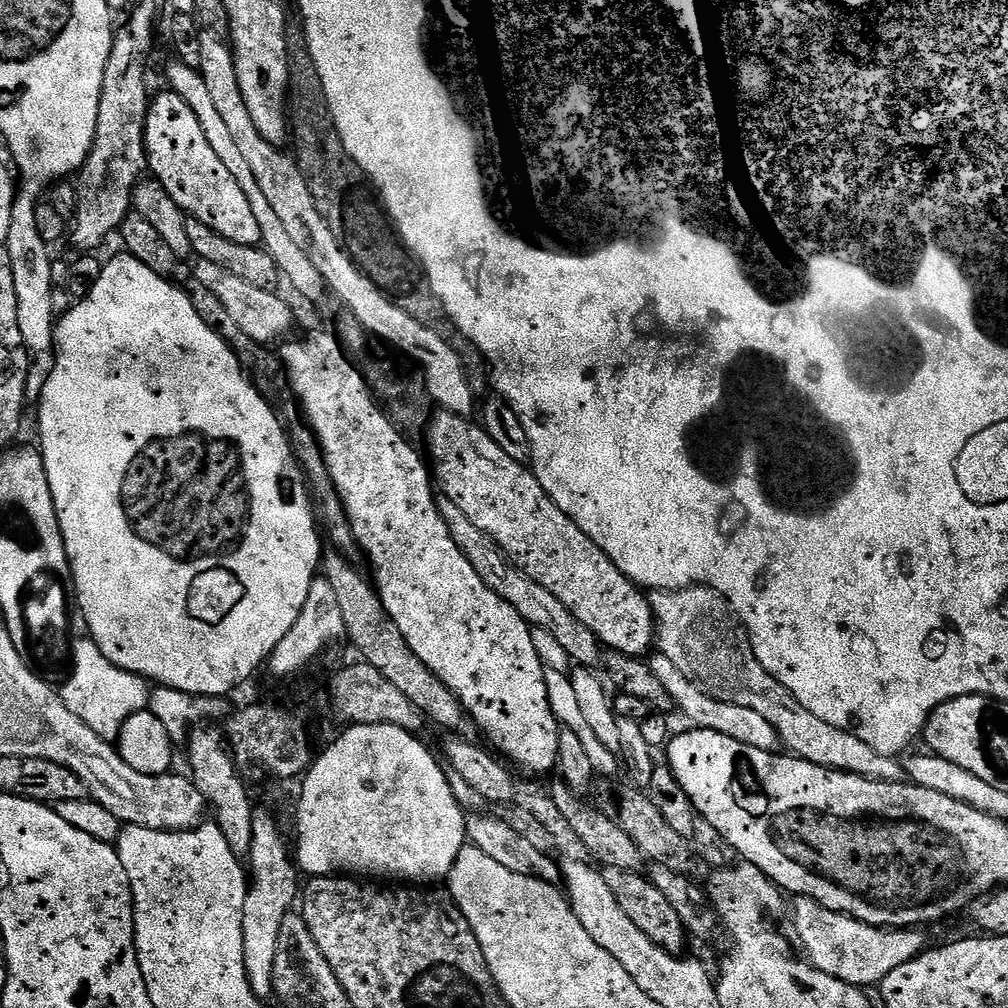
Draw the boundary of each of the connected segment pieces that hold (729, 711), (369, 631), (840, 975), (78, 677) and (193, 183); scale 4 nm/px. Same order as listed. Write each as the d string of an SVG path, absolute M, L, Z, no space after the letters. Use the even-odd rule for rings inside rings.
M656 654L656 657L650 660L652 673L666 686L670 694L673 705L677 709L684 711L684 716L689 720L689 725L706 730L714 730L718 734L726 734L726 738L734 738L734 742L742 742L742 746L754 746L754 750L766 750L767 752L780 752L782 745L778 738L778 730L762 718L762 714L757 714L755 710L749 710L746 706L734 706L734 702L722 702L714 698L708 692L705 692L700 685L686 678L670 658L663 654Z
M328 550L322 556L322 576L334 586L334 594L338 594L338 602L342 605L342 618L346 618L346 636L352 644L361 652L363 663L374 666L374 670L379 670L393 686L402 690L414 706L424 715L425 721L437 724L440 728L445 728L445 733L461 736L467 740L479 741L482 733L475 720L469 716L462 706L462 702L456 695L448 689L446 682L438 678L410 650L410 642L402 638L402 630L394 626L394 618L386 614L386 606L382 602L380 593L376 591L373 581L367 575L364 576L351 564L349 557L343 552Z
M805 896L795 897L792 920L796 923L796 936L804 947L803 955L813 968L855 988L865 990L879 985L881 980L898 966L910 962L925 951L923 931L920 928L879 928L858 922L845 912L835 912Z
M84 638L77 644L75 641L71 645L70 664L71 660L72 677L65 682L64 688L59 689L65 706L74 714L78 714L78 718L82 718L82 722L86 722L86 726L90 726L90 730L94 730L94 734L98 734L103 740L119 741L122 726L128 719L147 709L149 681L143 676L136 676L114 666L114 662L110 662L110 658L106 658L106 654L98 650L91 638Z
M164 90L160 97L153 99L148 106L146 122L146 146L148 147L148 167L151 175L178 202L180 209L191 219L208 224L222 238L230 238L239 244L262 241L262 230L250 202L238 186L234 174L226 170L222 158L214 154L198 114L186 106L177 92Z

